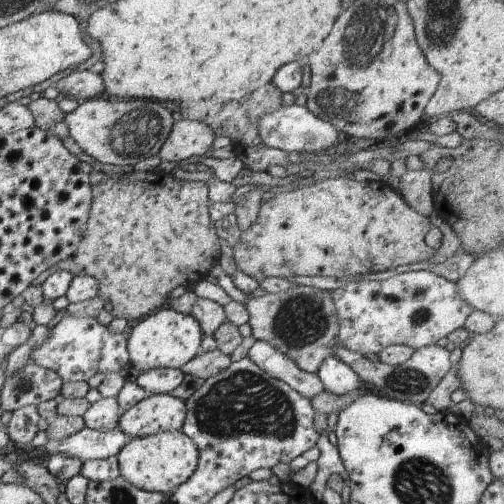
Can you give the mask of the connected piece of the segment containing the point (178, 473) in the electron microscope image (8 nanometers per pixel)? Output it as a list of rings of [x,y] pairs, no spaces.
[[[180,430],[135,438],[120,450],[117,457],[121,475],[130,484],[148,492],[171,494],[196,472],[199,450],[194,441]]]

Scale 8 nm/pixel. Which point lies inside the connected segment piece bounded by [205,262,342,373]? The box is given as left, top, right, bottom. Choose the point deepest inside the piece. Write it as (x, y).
(302, 323)

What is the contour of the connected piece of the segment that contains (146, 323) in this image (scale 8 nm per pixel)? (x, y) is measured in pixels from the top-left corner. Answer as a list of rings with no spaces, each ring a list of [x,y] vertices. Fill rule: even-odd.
[[[165,306],[128,329],[128,360],[134,368],[142,372],[162,367],[181,369],[200,353],[203,337],[202,329],[192,315],[188,316]]]

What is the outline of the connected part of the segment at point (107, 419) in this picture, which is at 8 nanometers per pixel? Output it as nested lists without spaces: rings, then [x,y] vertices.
[[[103,397],[90,405],[84,414],[84,424],[90,430],[112,432],[118,427],[123,410],[118,404],[117,397]]]

